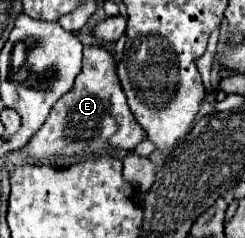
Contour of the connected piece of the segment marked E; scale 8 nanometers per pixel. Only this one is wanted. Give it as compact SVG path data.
M89 46L83 50L83 70L77 76L71 92L67 92L51 110L41 130L29 140L23 152L33 162L47 162L55 154L85 158L87 154L99 154L107 148L121 148L131 152L143 138L143 128L133 118L127 98L121 90L113 54L101 46Z

